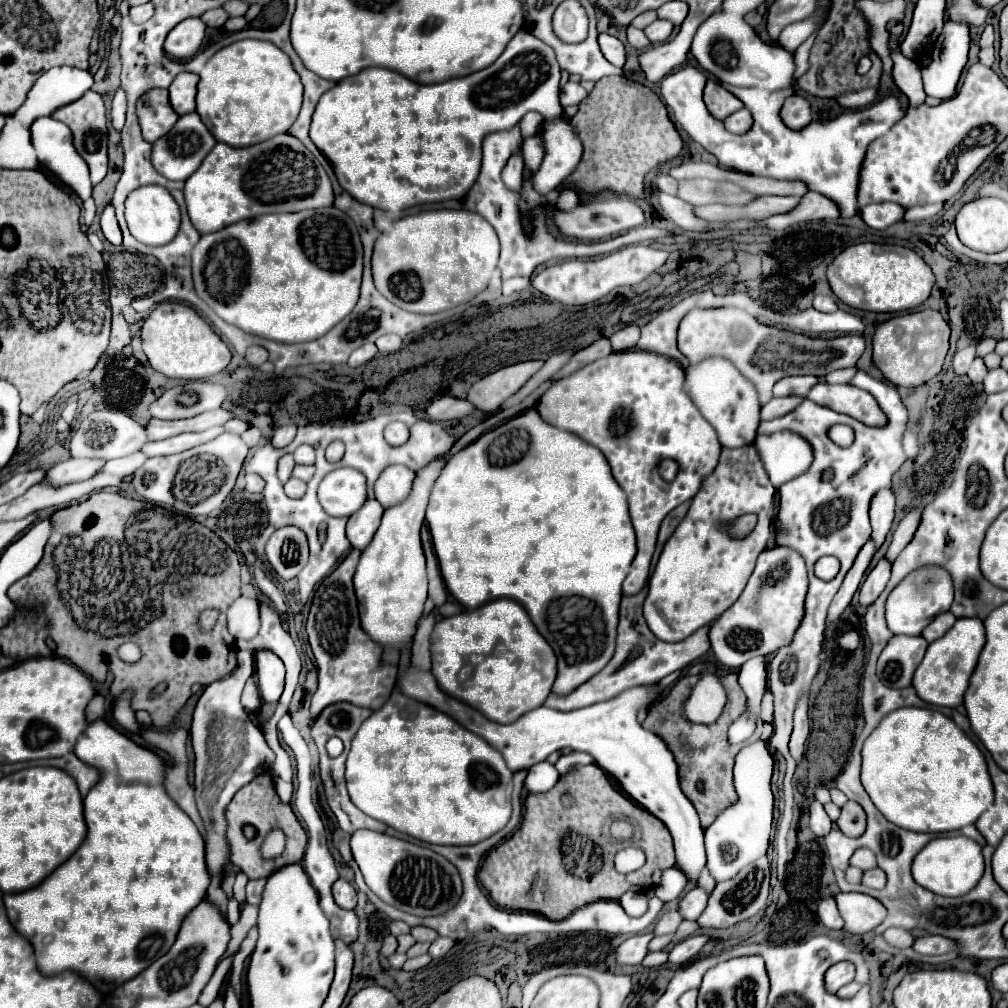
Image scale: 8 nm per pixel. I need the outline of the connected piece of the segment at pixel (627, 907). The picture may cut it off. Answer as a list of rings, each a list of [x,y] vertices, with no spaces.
[[[625,892],[621,898],[619,898],[619,904],[623,906],[623,910],[629,914],[629,916],[641,916],[647,912],[647,894],[641,894],[641,892]]]

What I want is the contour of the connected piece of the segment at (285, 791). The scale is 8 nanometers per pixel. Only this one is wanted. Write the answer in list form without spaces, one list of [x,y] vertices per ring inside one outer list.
[[[277,778],[275,781],[275,790],[282,802],[289,803],[291,801],[294,791],[292,783],[282,782],[281,779]]]

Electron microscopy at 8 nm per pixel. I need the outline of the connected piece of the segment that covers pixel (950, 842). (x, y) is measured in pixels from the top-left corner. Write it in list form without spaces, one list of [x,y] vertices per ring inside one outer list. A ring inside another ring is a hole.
[[[955,836],[955,838],[935,838],[931,840],[913,860],[911,866],[913,880],[931,890],[933,894],[939,896],[963,896],[983,876],[983,856],[981,856],[981,846],[965,836]]]

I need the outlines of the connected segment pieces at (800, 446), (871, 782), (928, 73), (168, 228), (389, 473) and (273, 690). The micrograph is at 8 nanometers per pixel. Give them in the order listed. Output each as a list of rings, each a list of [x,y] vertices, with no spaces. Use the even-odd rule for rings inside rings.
[[[793,432],[757,436],[755,444],[775,488],[779,488],[785,480],[793,480],[793,476],[805,472],[805,468],[809,468],[813,462],[813,450],[809,444],[805,444],[805,440],[793,436]]]
[[[899,708],[885,716],[863,744],[861,784],[877,810],[911,832],[949,832],[975,824],[993,802],[993,784],[981,750],[937,710]]]
[[[945,22],[939,42],[933,50],[933,62],[923,70],[927,96],[949,100],[955,96],[959,76],[967,64],[969,28],[965,24]]]
[[[141,186],[133,190],[125,202],[125,218],[127,218],[129,232],[147,246],[169,244],[179,232],[179,224],[181,224],[179,206],[175,198],[169,194],[169,190],[163,186]]]
[[[389,466],[375,482],[375,498],[381,502],[383,508],[393,508],[409,496],[413,480],[415,480],[413,470],[405,466]]]
[[[257,652],[255,654],[255,676],[257,676],[257,688],[261,694],[261,700],[267,704],[273,704],[279,700],[283,692],[283,680],[285,680],[285,666],[273,652]]]

